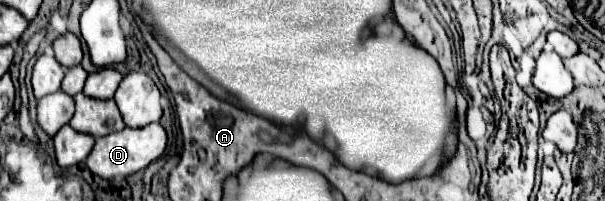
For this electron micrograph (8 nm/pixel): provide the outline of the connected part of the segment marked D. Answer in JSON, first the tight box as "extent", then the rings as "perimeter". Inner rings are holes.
{"extent":[86,122,166,180],"perimeter":[[[158,122],[148,124],[142,130],[124,128],[122,132],[114,132],[104,138],[96,138],[92,152],[86,158],[86,166],[90,168],[92,174],[96,174],[104,180],[110,180],[114,176],[130,176],[138,170],[144,170],[150,162],[160,158],[164,150],[166,150],[166,132]]]}

